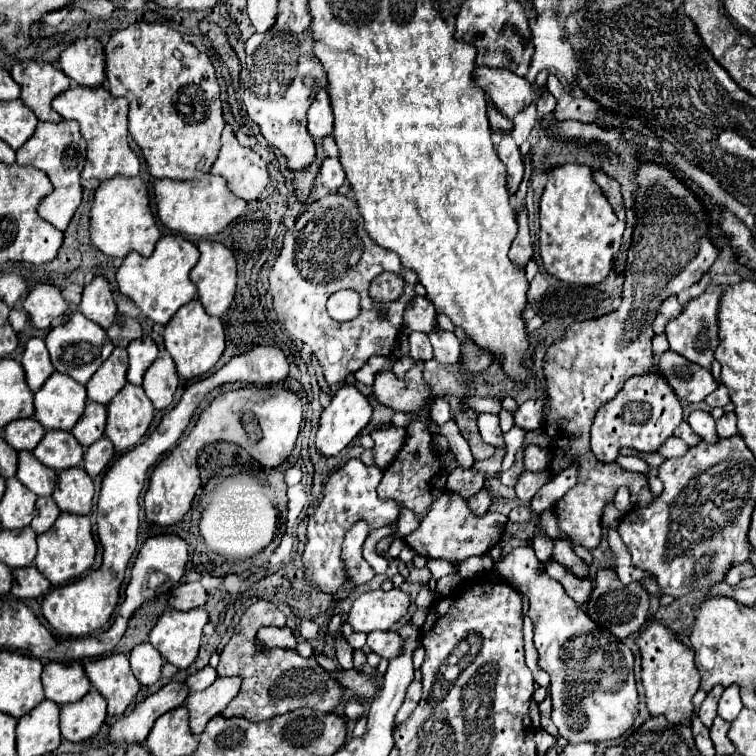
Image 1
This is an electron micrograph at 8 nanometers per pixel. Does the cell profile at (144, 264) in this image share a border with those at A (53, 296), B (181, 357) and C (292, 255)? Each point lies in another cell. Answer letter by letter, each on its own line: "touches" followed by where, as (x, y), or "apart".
A: apart
B: touches (179, 309)
C: apart

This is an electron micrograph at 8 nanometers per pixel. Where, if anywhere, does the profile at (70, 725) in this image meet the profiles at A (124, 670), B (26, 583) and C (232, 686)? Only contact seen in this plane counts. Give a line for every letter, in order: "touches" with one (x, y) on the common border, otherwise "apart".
A: touches (104, 700)
B: apart
C: apart

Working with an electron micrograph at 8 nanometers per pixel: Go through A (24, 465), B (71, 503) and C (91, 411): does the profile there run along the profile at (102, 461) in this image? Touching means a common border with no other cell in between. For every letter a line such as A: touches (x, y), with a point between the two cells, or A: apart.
A: apart
B: touches (86, 471)
C: touches (94, 441)

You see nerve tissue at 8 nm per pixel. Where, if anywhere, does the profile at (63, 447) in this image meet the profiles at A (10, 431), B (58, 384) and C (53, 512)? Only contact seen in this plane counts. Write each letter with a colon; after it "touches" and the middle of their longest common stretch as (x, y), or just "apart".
A: touches (40, 439)
B: touches (59, 429)
C: apart

